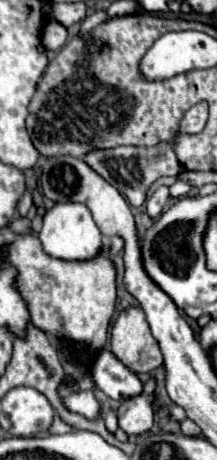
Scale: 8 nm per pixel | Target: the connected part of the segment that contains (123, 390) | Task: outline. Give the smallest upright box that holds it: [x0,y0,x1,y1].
[94,349,144,399]

